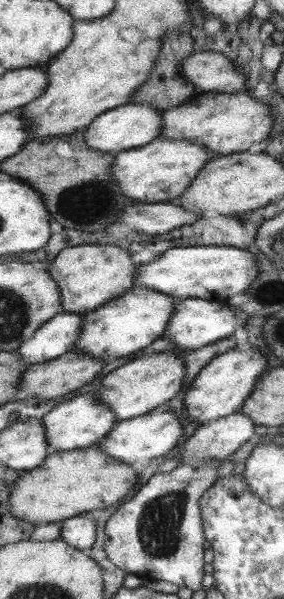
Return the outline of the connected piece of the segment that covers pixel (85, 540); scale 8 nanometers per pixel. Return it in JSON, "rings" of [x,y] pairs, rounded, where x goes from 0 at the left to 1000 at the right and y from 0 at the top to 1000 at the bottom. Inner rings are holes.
{"rings":[[[313,855],[222,868],[204,900],[285,920],[320,915],[338,900],[338,876]]]}

